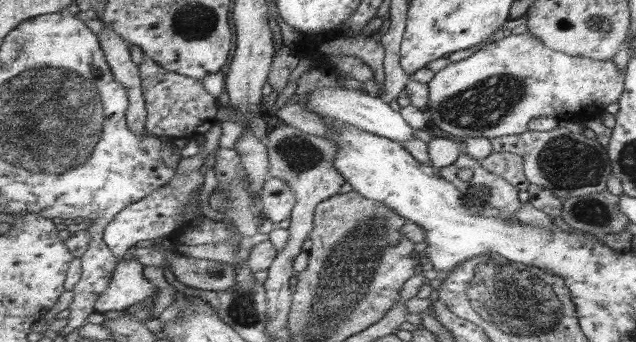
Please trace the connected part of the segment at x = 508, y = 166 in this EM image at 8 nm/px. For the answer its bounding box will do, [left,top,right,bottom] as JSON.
[481,152,531,191]

